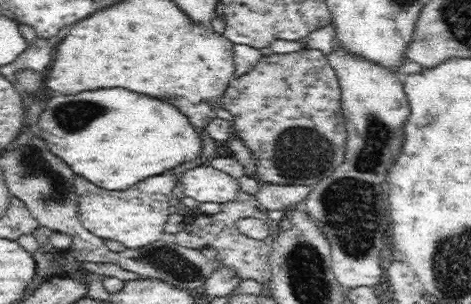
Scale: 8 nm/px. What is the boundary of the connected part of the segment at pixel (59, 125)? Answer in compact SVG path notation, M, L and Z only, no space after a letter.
M120 87L51 97L38 117L38 127L42 129L38 137L46 142L54 155L61 157L75 174L110 191L124 191L151 175L164 173L166 169L173 169L185 161L195 159L201 152L200 133L188 123L186 115L178 113L178 109L154 97L130 93Z

